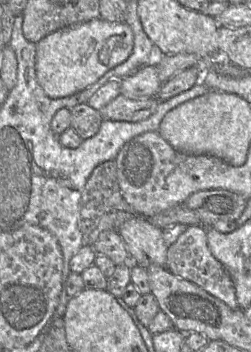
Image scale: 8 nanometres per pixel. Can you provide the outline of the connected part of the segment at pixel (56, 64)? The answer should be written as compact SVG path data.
M95 18L59 29L36 43L35 70L39 85L53 99L73 95L95 83L132 53L133 31L125 22Z

